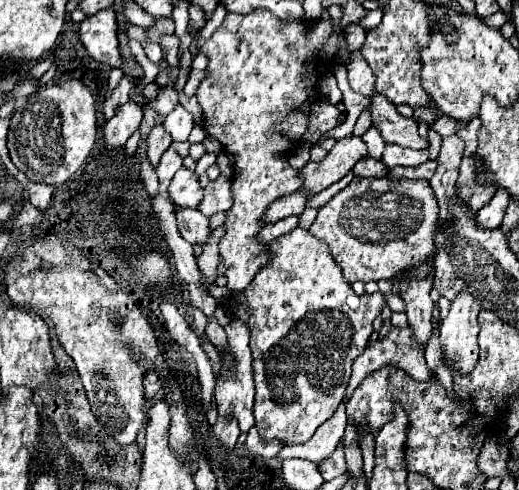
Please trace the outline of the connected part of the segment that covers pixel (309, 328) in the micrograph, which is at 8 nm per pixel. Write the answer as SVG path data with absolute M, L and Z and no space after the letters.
M297 227L269 243L275 255L253 279L253 283L239 295L231 295L227 309L243 319L251 329L251 355L255 379L255 427L263 441L283 441L297 445L309 441L317 427L323 425L345 397L349 371L359 353L365 351L369 335L373 333L373 319L381 313L385 299L381 293L355 295L351 285L343 279L341 267L329 255L329 247L313 237L309 231Z

